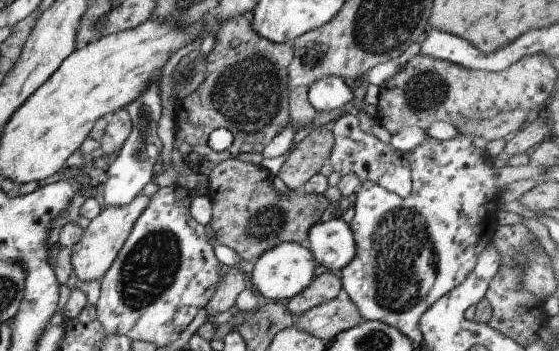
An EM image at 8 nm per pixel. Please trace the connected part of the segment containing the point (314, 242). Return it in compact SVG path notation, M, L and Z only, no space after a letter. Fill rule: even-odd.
M340 217L319 221L307 231L305 242L321 270L342 269L353 259L356 241L350 225Z

